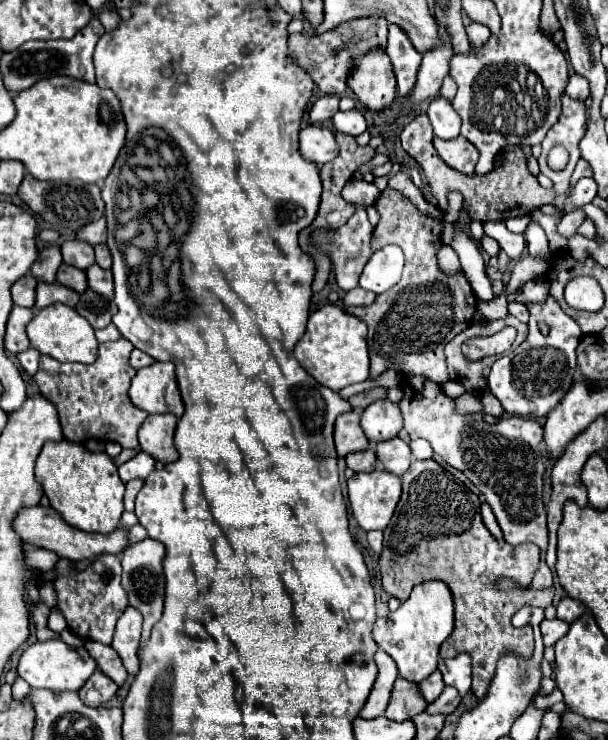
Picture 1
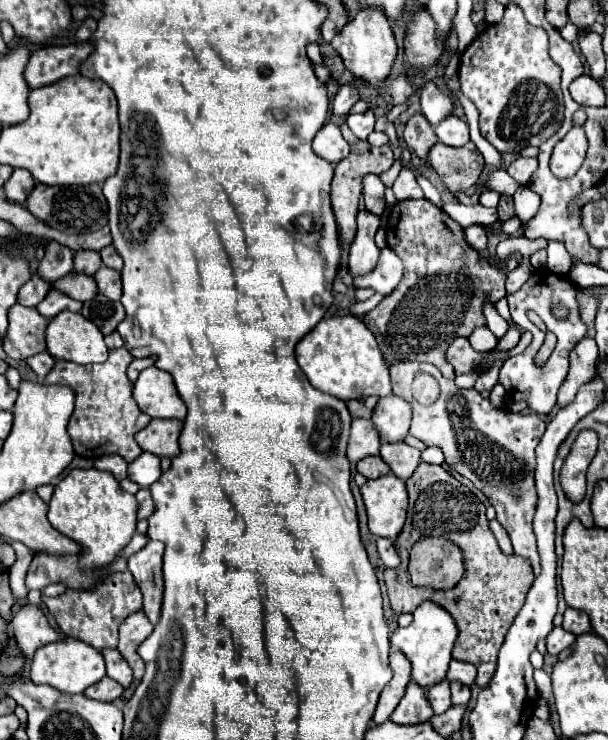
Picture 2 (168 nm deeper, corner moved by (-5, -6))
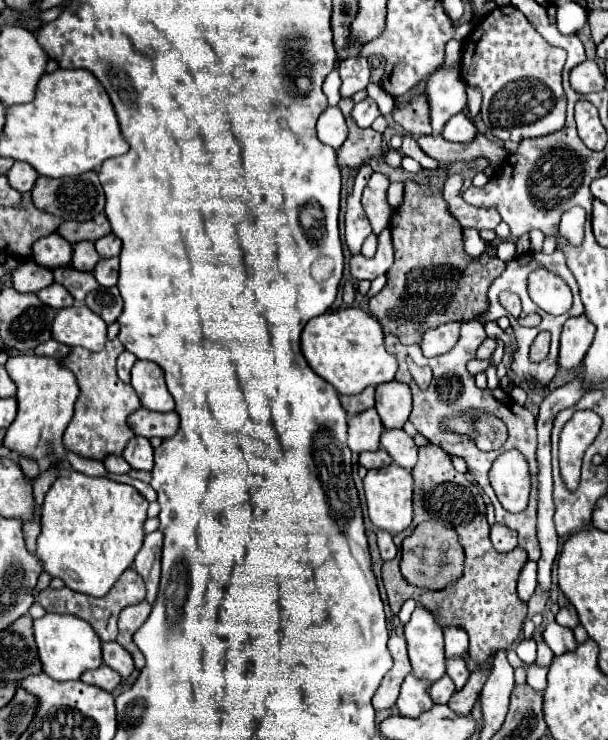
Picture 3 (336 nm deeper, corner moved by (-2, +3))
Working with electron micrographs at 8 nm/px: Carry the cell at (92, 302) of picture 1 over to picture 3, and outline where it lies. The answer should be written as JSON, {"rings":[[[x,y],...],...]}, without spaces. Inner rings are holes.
{"rings":[[[99,287],[95,291],[91,291],[85,299],[85,305],[95,311],[107,325],[117,321],[117,317],[121,315],[123,309],[123,301],[121,295],[117,291],[117,287]]]}

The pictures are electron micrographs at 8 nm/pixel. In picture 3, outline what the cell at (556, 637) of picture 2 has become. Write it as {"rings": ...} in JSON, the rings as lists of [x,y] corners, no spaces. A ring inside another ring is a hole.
{"rings":[[[555,621],[547,625],[547,629],[543,633],[543,639],[545,639],[545,643],[551,647],[551,651],[555,655],[563,655],[563,653],[573,651],[577,647],[577,641],[573,637],[573,631],[567,629],[567,627],[557,625]]]}

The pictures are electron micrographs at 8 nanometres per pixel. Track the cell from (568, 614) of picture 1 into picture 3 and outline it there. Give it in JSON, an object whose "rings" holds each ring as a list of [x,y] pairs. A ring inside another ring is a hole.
{"rings":[[[573,605],[561,607],[561,609],[559,609],[559,613],[555,615],[555,621],[557,621],[559,625],[563,625],[563,627],[569,627],[569,629],[577,627],[577,625],[579,625],[579,617],[577,617],[575,607],[573,607]]]}

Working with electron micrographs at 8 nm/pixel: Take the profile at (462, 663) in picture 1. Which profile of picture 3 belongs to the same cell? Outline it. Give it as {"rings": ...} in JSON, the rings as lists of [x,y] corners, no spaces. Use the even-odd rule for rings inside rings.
{"rings":[[[445,627],[445,655],[447,657],[463,657],[469,649],[469,637],[459,627]]]}

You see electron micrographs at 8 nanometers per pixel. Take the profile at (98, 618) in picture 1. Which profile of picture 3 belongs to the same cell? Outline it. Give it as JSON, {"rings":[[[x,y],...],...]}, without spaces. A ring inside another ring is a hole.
{"rings":[[[127,569],[119,583],[115,583],[115,587],[103,597],[103,599],[95,599],[91,595],[83,595],[83,593],[73,593],[69,587],[63,587],[63,589],[45,589],[37,595],[37,603],[43,605],[45,611],[51,611],[51,613],[69,613],[69,615],[77,615],[81,619],[85,619],[87,623],[91,623],[91,627],[95,629],[95,633],[99,635],[101,641],[115,641],[117,637],[117,617],[119,617],[119,611],[125,609],[127,605],[135,605],[139,601],[145,599],[145,583],[143,579],[139,577],[139,573],[135,569]]]}

